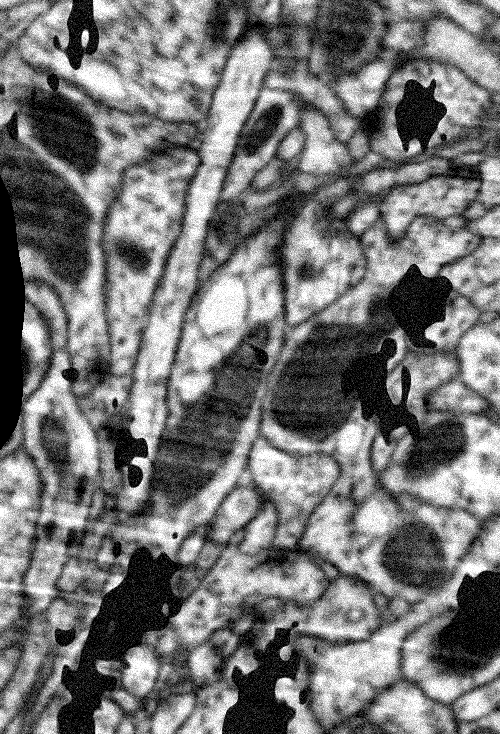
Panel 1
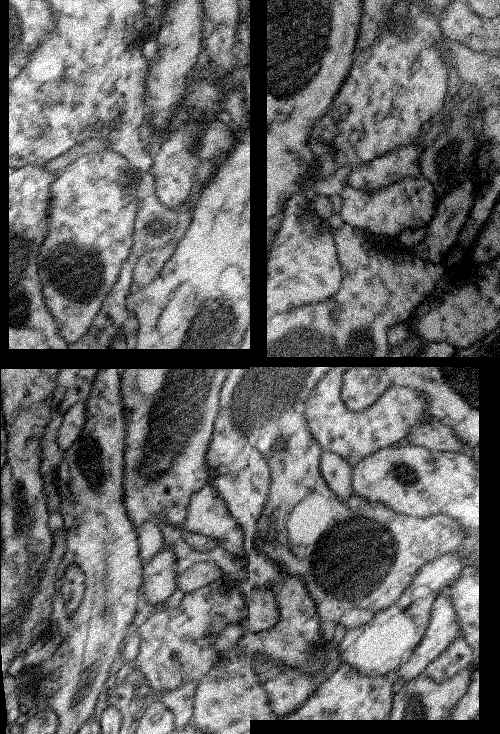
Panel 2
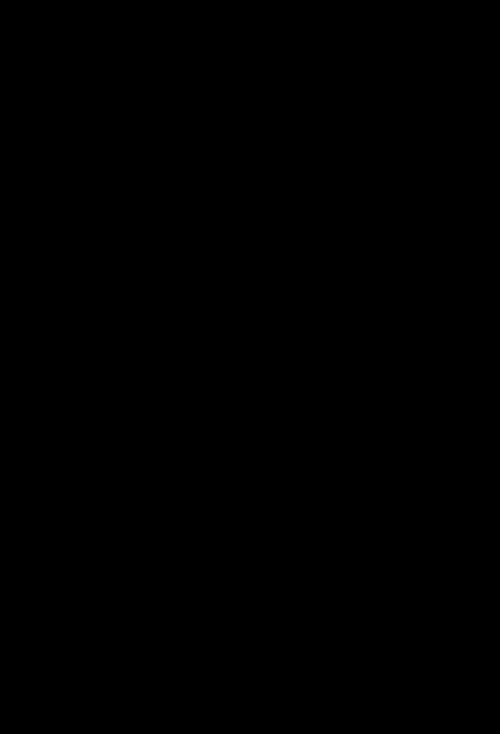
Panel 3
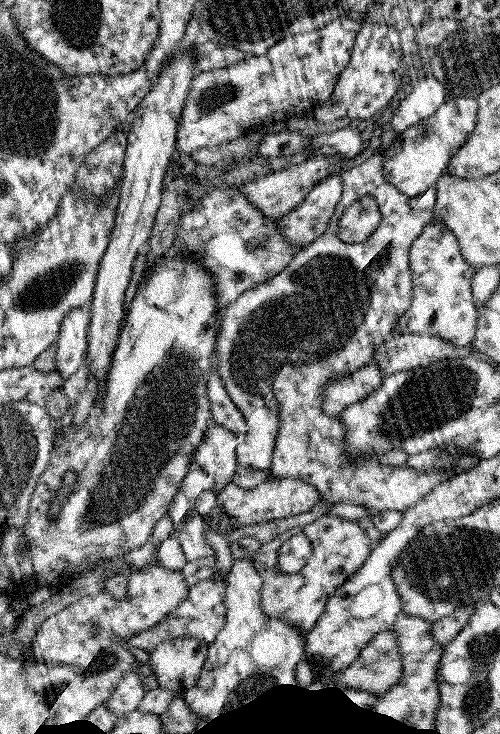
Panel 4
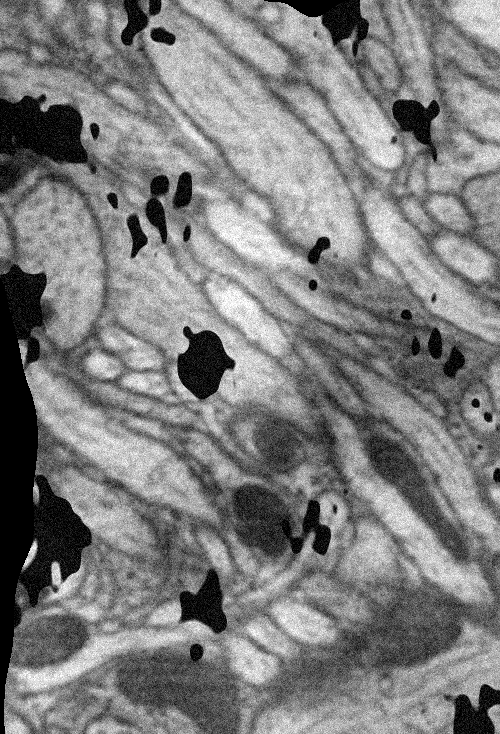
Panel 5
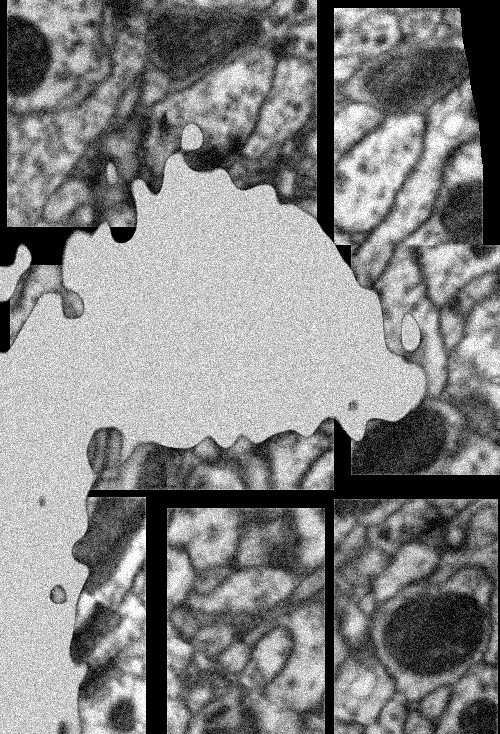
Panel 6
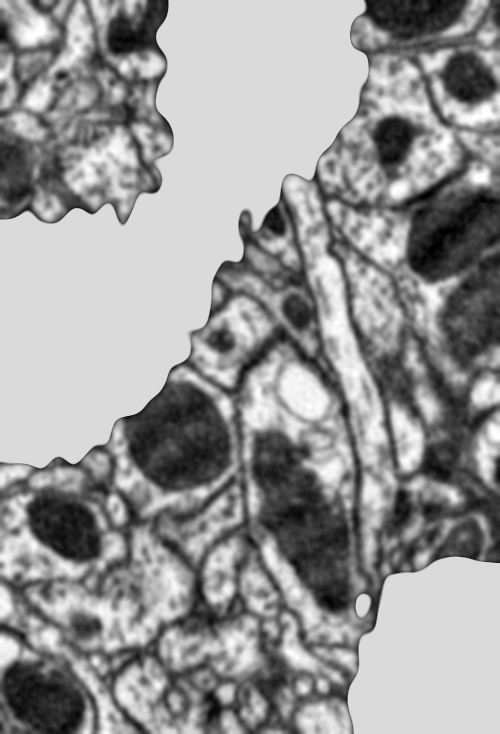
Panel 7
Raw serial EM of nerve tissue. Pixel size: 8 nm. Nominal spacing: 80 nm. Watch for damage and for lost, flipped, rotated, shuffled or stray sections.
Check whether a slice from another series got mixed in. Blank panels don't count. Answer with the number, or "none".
5

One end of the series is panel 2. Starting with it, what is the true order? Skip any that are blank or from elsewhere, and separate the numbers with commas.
2, 1, 7, 4, 6

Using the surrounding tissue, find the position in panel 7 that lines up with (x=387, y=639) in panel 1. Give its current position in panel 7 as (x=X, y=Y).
(x=108, y=708)

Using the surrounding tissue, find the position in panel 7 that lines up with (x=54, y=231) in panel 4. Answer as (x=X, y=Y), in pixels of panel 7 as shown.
(x=422, y=346)

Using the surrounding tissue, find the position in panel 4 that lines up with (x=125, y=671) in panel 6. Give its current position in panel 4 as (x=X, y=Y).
(x=102, y=584)

